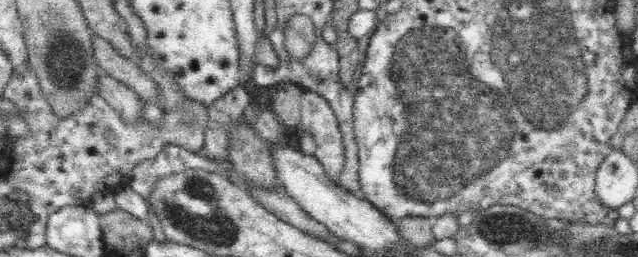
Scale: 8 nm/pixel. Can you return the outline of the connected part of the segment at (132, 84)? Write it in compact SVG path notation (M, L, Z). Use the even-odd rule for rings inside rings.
M90 31L90 39L98 70L101 72L100 78L109 76L125 84L144 100L154 103L155 85L141 74L137 60L119 55L111 41L95 31Z

